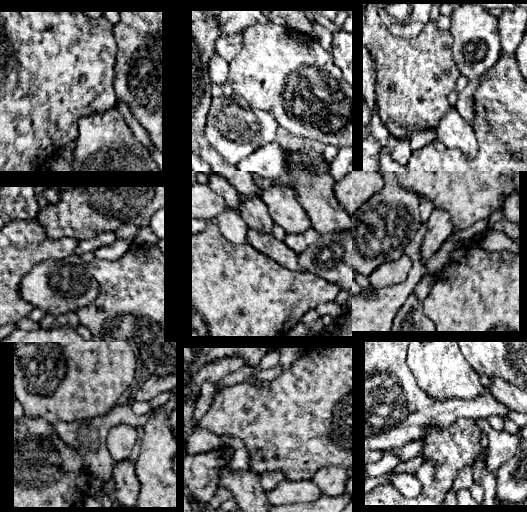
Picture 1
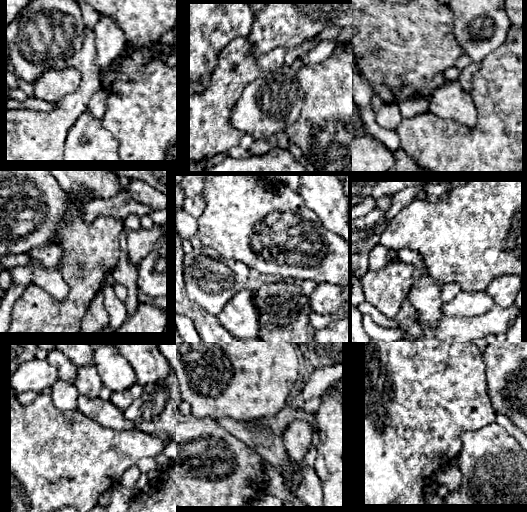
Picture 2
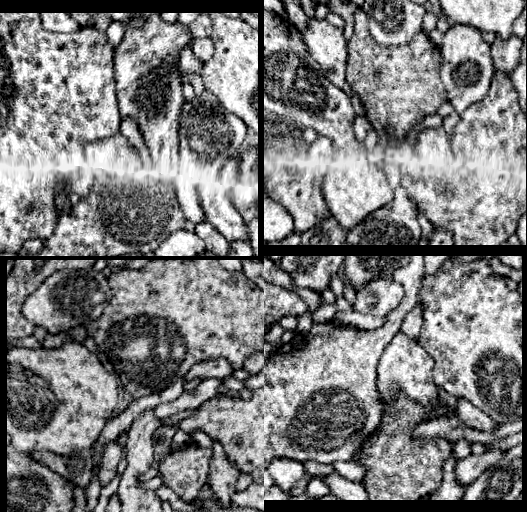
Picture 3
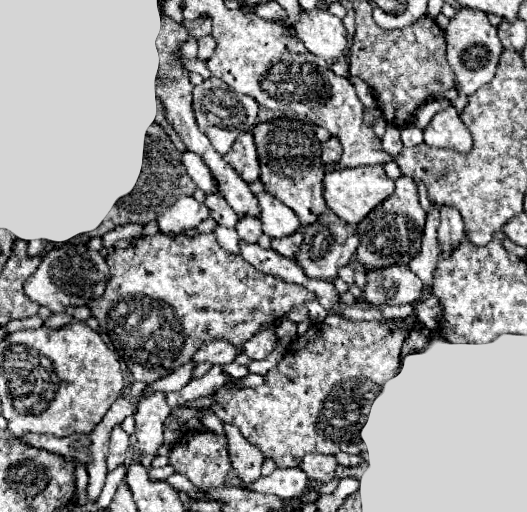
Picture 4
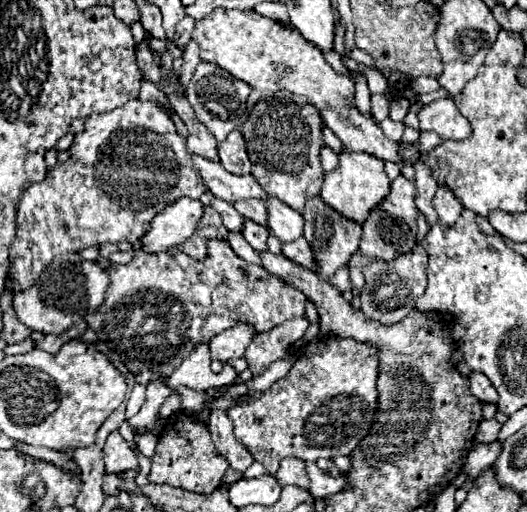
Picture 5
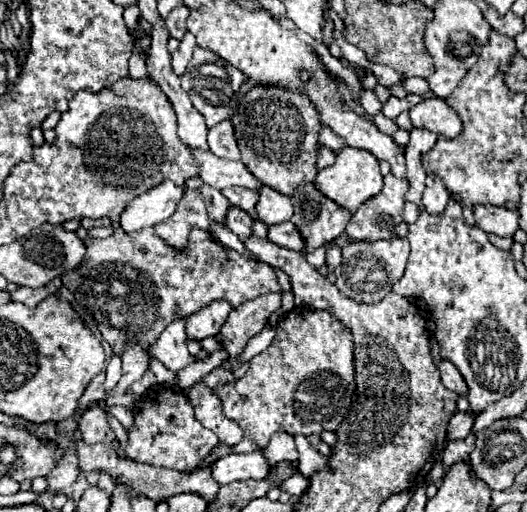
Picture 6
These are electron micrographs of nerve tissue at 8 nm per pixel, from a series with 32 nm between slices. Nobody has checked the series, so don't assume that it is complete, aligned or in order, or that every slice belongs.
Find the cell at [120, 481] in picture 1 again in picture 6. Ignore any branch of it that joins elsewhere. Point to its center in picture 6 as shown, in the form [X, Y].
[93, 505]

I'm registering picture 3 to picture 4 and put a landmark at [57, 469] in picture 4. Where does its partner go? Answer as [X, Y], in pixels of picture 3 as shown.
[57, 487]

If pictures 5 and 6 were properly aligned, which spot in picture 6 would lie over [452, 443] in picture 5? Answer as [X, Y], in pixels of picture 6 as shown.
[427, 437]

